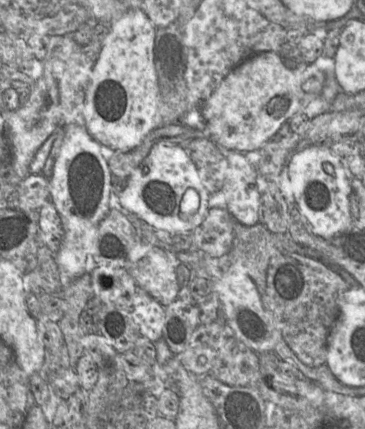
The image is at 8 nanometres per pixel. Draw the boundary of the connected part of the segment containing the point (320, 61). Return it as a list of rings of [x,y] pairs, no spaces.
[[[260,52],[233,68],[201,107],[206,122],[206,130],[221,149],[239,152],[255,151],[276,137],[281,126],[296,114],[304,114],[309,119],[328,112],[338,93],[343,91],[335,78],[335,61],[321,55],[313,63],[288,61],[278,52]]]

